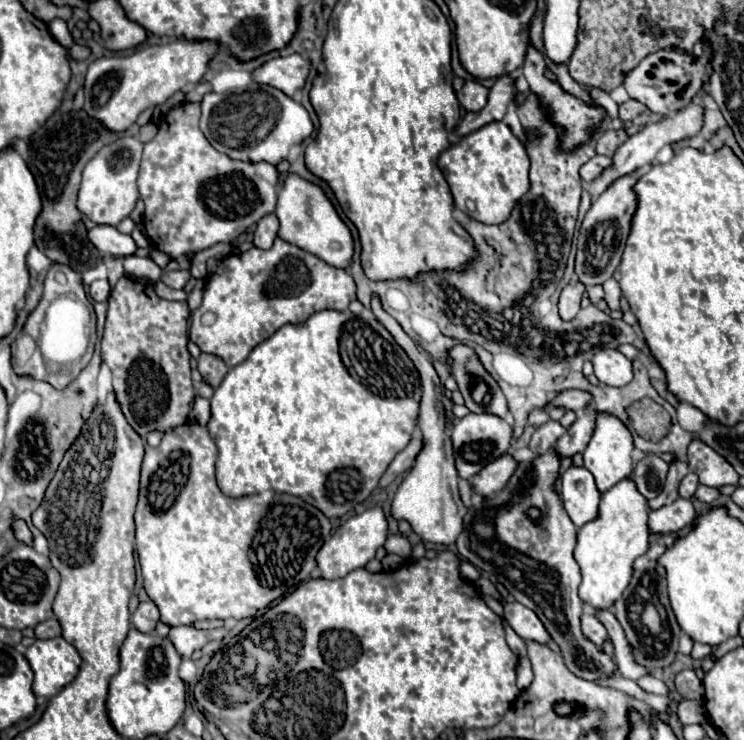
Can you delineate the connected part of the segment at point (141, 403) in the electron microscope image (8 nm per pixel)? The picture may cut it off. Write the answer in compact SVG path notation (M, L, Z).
M126 275L119 278L109 296L101 362L107 364L113 374L113 390L121 412L143 438L155 430L171 430L189 416L195 390L191 386L187 328L189 308L185 300L163 300L149 284L131 280Z

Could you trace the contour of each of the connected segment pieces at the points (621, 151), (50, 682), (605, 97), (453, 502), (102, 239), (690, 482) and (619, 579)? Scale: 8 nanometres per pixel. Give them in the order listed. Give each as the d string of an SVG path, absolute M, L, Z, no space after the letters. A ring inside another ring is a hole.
M707 86L691 100L691 104L687 108L683 108L681 112L675 112L667 118L661 118L659 124L651 124L651 126L645 126L641 132L637 132L635 136L627 138L625 144L621 144L617 148L617 152L613 154L611 158L611 168L605 168L591 184L589 184L589 192L591 192L591 198L599 198L617 178L621 176L627 176L627 174L633 174L645 166L649 166L653 162L653 158L657 156L657 152L661 150L661 146L665 144L673 144L681 138L687 138L687 136L695 136L699 130L701 130L701 124L703 124L703 106L701 106L701 94L707 90Z
M61 636L49 640L35 640L25 658L35 674L33 694L43 698L53 698L61 688L65 688L79 672L81 656L79 652Z
M588 88L588 92L593 101L606 109L610 117L610 123L612 123L612 128L622 128L623 122L619 118L618 104L603 90L598 89L598 92L596 92L595 88Z
M377 294L371 296L371 310L377 316L379 322L383 322L383 326L391 332L391 336L395 338L395 342L407 352L407 356L413 360L415 368L419 370L421 376L421 384L423 384L423 398L421 398L421 410L419 410L419 426L423 432L423 450L415 460L415 466L407 472L403 484L399 486L395 500L393 500L393 516L397 520L407 520L413 528L413 532L425 540L425 542L433 542L433 544L453 544L463 528L463 516L465 516L465 506L459 498L457 492L457 482L459 482L459 474L455 470L455 462L453 462L453 450L451 450L451 438L445 430L445 414L443 414L443 406L441 406L441 398L443 398L443 388L439 382L439 376L433 368L433 364L429 362L427 354L413 342L413 338L409 338L405 334L405 330L399 326L399 322L389 316Z
M95 226L93 230L89 230L89 240L97 246L101 254L125 258L137 252L135 240L127 234L121 234L115 226Z
M689 472L689 474L681 480L681 484L679 484L679 496L681 496L681 498L693 498L693 494L695 494L695 490L697 490L697 484L699 484L697 476L695 476L693 472Z
M627 478L601 496L599 516L579 528L575 560L583 574L579 584L579 598L587 606L595 610L611 608L631 582L635 558L645 554L649 548L647 514L647 500L639 494L635 482Z

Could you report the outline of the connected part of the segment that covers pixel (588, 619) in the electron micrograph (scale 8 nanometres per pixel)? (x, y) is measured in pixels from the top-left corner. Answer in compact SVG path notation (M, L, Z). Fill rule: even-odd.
M589 612L583 614L583 616L581 616L581 628L583 628L583 634L585 634L591 642L595 642L597 646L603 644L603 640L609 638L605 626L599 622L599 618L597 618L595 614L589 614Z

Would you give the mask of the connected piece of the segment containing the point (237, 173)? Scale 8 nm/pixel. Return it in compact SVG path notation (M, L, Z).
M183 102L183 104L171 108L171 110L165 114L165 118L163 118L163 122L161 122L161 126L159 126L157 136L145 144L143 160L141 160L141 168L139 168L139 180L137 180L139 196L141 196L143 204L145 204L145 214L143 214L145 230L147 230L149 238L151 238L153 246L159 248L159 250L163 250L163 252L167 252L167 254L171 254L175 260L183 260L187 254L201 252L201 250L205 250L205 248L209 248L209 246L213 246L213 244L219 244L219 242L227 242L227 244L229 244L229 242L237 240L251 224L259 222L265 214L273 212L275 202L277 202L277 188L275 188L275 184L279 182L279 172L277 172L277 168L275 168L273 164L267 164L267 162L257 162L257 164L255 164L255 162L231 160L229 156L223 156L221 152L217 152L215 148L211 148L209 140L207 140L207 138L203 136L203 132L199 130L199 112L201 112L199 102Z

